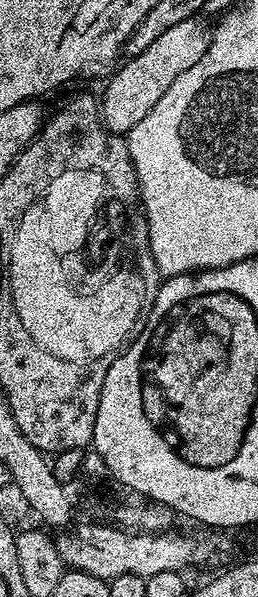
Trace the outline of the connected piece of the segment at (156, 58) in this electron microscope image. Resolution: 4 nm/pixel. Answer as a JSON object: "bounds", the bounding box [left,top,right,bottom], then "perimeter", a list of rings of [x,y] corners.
{"bounds":[99,18,211,135],"perimeter":[[[200,18],[179,21],[179,25],[167,29],[167,33],[162,33],[149,48],[143,49],[139,57],[126,58],[108,76],[110,79],[105,87],[105,96],[102,94],[99,99],[101,122],[108,131],[125,135],[135,125],[139,125],[139,121],[143,121],[143,117],[155,109],[155,101],[159,101],[159,97],[171,89],[175,77],[179,77],[179,73],[187,73],[187,69],[191,69],[191,65],[195,65],[195,61],[207,53],[211,31],[201,22]]]}

